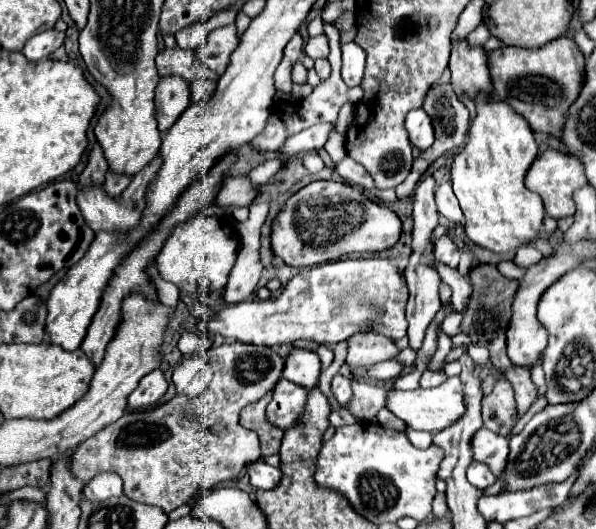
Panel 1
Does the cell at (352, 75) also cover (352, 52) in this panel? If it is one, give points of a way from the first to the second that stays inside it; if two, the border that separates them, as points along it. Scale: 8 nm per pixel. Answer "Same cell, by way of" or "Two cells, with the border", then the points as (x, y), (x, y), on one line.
Same cell, by way of (354, 64)

